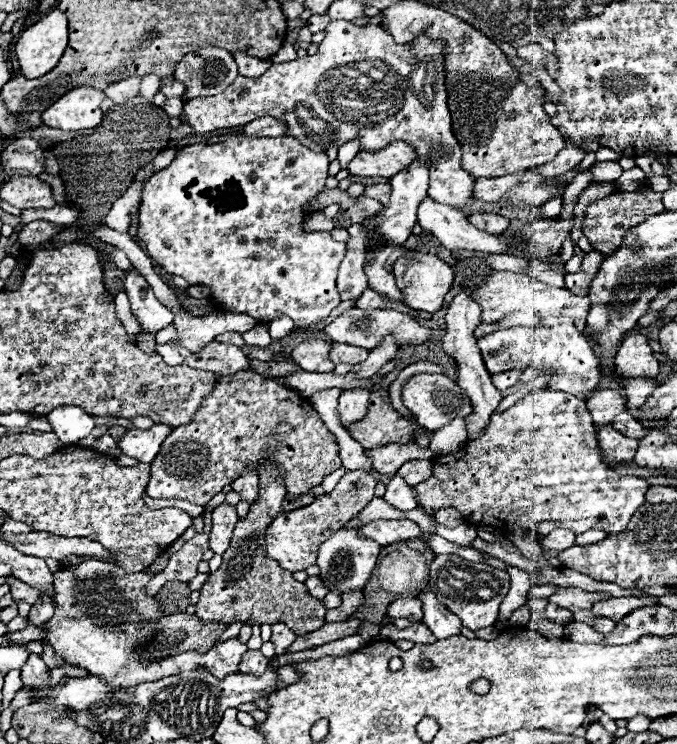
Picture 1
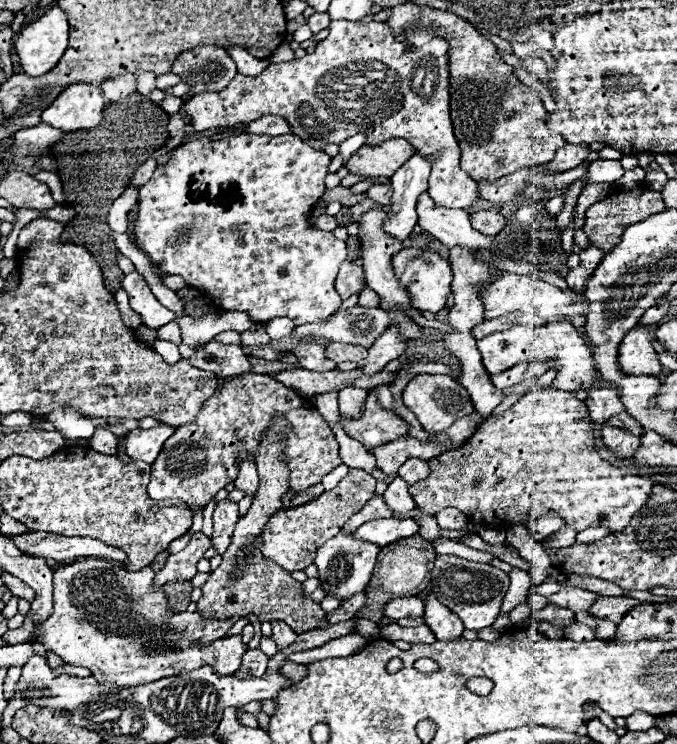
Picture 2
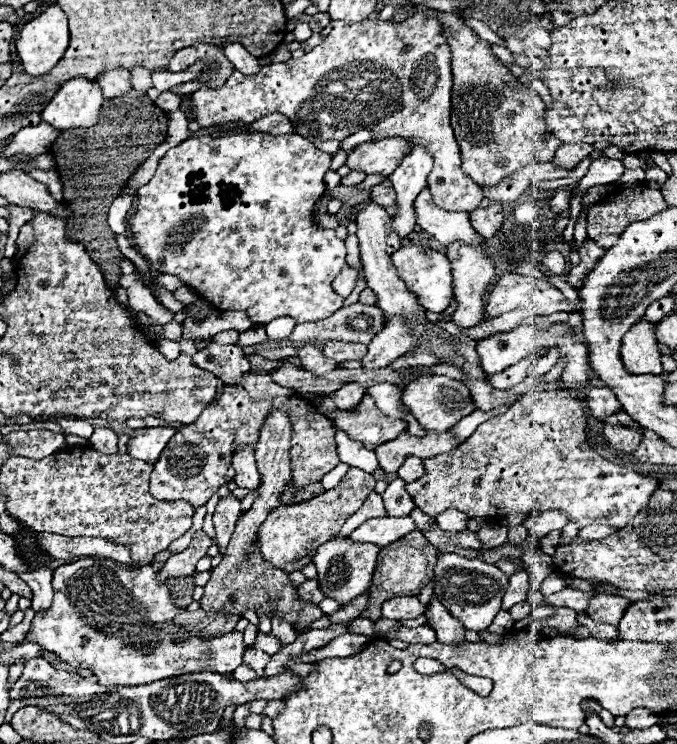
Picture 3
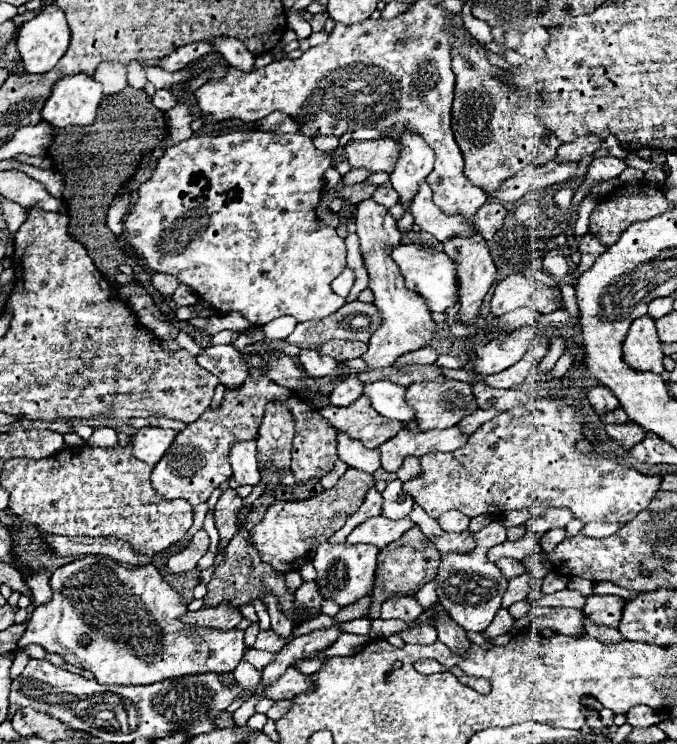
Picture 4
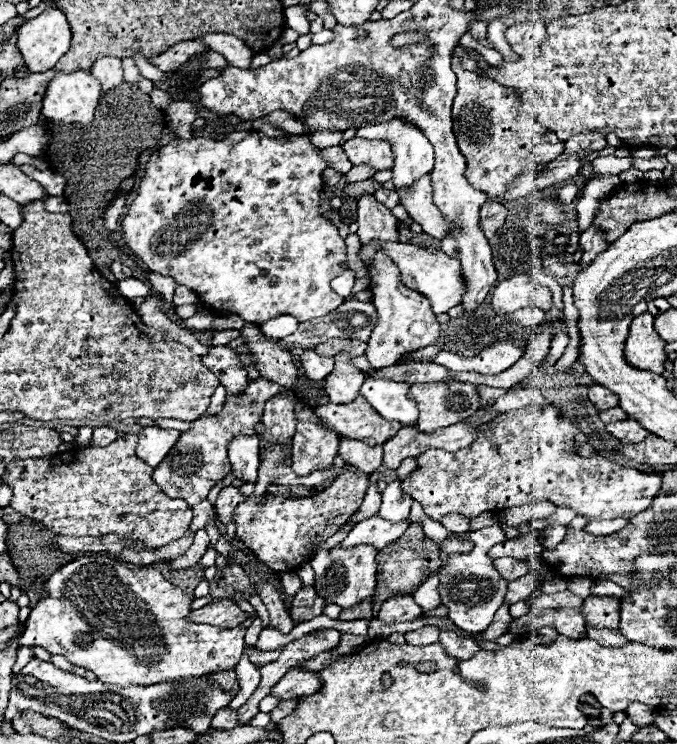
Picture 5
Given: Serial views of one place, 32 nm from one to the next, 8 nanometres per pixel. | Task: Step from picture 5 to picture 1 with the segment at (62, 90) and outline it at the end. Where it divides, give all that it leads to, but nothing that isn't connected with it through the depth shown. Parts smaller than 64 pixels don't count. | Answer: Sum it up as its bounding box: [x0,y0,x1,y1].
[42,86,106,132]

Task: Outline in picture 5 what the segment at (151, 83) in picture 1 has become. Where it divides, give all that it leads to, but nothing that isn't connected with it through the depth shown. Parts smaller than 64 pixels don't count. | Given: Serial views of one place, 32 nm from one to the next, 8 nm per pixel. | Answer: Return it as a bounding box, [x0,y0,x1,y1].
[122,60,142,86]

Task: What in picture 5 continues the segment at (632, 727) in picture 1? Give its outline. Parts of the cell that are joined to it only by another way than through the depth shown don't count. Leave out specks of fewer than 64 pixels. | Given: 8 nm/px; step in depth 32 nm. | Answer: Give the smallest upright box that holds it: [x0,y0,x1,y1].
[625,702,655,728]

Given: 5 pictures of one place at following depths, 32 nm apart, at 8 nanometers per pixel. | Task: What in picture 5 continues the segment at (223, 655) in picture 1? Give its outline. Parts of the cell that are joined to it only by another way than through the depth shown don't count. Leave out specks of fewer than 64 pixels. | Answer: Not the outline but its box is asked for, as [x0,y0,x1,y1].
[20,554,244,686]

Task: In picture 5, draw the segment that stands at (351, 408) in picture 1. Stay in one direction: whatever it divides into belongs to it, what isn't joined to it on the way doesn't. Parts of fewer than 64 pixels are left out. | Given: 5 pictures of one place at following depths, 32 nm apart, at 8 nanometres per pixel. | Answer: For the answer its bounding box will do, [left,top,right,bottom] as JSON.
[326,354,364,404]

